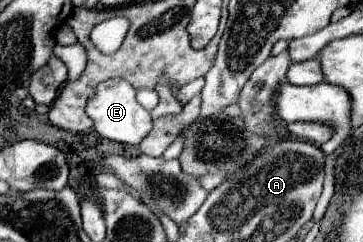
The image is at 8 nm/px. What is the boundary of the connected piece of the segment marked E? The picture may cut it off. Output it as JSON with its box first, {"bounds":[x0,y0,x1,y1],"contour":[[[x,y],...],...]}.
{"bounds":[86,78,152,144],"contour":[[[124,78],[100,82],[86,104],[86,114],[94,122],[94,130],[108,140],[124,144],[140,144],[152,128],[152,116],[136,102],[136,88]]]}

